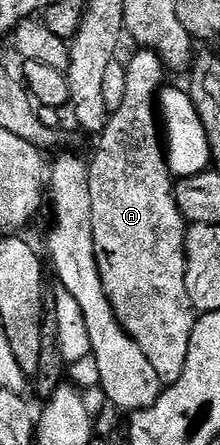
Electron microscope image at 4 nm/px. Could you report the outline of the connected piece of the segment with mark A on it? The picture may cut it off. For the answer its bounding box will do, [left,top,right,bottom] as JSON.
[88,49,198,385]

